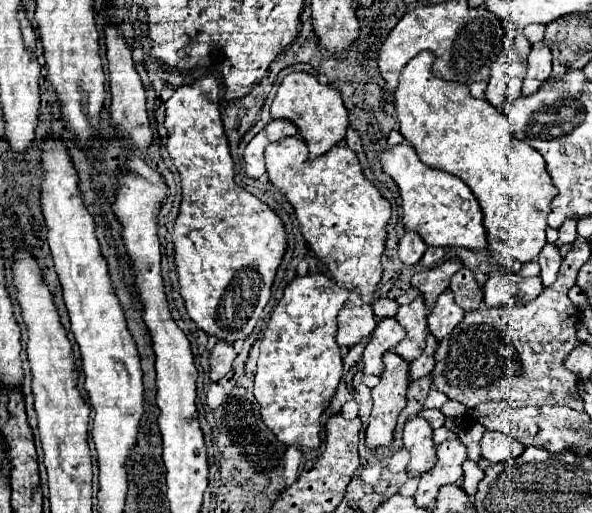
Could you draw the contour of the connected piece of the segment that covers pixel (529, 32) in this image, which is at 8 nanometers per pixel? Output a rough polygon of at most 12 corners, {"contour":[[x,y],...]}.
{"contour":[[528,24],[524,36],[534,44],[544,38],[546,24]]}

